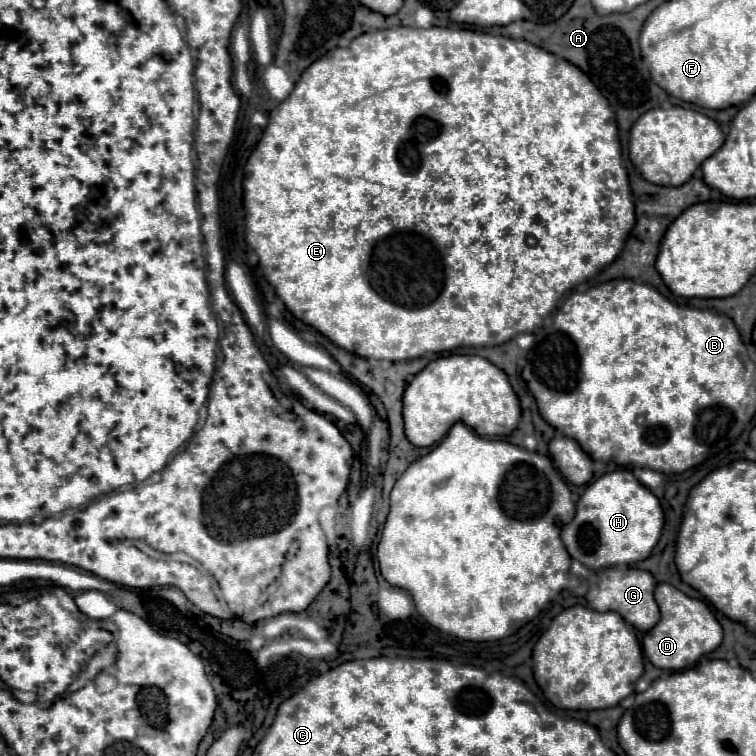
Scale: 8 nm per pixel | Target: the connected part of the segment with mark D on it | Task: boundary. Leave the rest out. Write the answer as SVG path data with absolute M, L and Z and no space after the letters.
M658 583L654 597L660 607L660 621L642 639L644 653L652 665L660 669L680 671L692 667L702 655L714 651L722 643L722 627L704 601L690 599L668 583Z

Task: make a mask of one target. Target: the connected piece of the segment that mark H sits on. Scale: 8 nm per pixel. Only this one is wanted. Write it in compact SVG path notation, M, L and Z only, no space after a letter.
M612 471L588 485L576 503L576 515L570 525L558 521L562 541L574 561L598 571L616 565L632 565L652 555L664 527L664 511L658 497L638 483L630 471Z

